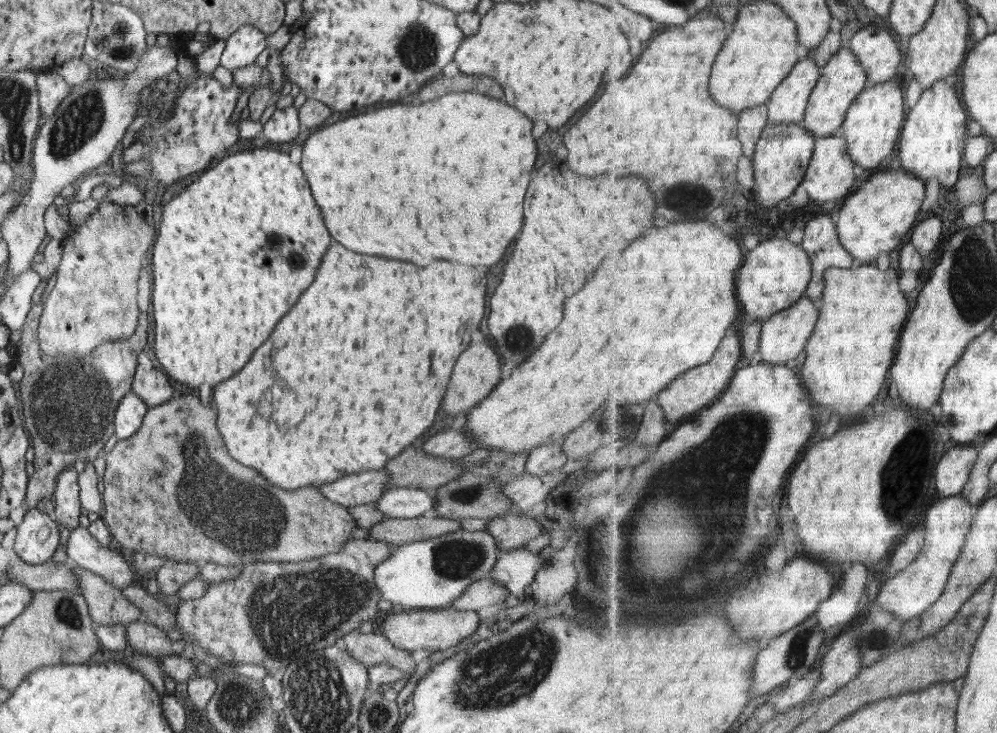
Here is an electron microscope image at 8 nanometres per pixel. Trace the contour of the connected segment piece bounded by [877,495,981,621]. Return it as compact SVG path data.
M962 495L947 497L934 505L930 509L927 521L927 549L910 568L892 574L883 585L877 604L884 605L887 609L891 608L899 617L904 617L908 621L923 615L936 605L949 589L954 569L965 553L965 546L969 542L969 535L972 533L980 507L981 505L970 502L968 497Z

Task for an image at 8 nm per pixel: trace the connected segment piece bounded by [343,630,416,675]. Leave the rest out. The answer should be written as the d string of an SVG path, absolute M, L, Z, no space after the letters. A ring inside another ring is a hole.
M359 630L346 633L343 636L347 653L360 662L366 669L388 664L398 668L403 675L412 675L415 672L416 663L412 657L412 651L396 648L385 636L380 634L364 634Z

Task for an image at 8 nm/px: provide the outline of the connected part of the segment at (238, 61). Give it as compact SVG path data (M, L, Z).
M245 24L226 39L220 64L237 76L245 66L255 63L258 55L268 46L267 36L253 24Z

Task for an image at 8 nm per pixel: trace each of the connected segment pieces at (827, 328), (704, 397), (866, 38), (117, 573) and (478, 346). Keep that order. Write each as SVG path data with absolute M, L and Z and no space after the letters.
M872 264L857 269L834 267L825 273L825 303L807 348L802 374L817 406L840 412L844 422L862 412L871 412L891 381L890 370L896 364L912 304L900 286L901 269L882 270Z
M734 330L725 338L717 357L712 362L689 370L688 373L674 381L670 388L661 392L658 398L659 403L664 407L669 420L672 423L680 422L682 418L700 412L721 399L724 394L722 390L728 390L734 376L737 376L736 372L739 371L740 360L744 358L744 349L742 334Z
M870 26L855 34L850 48L862 59L862 64L869 70L870 81L875 85L890 82L904 60L902 48L896 36L885 26Z
M78 526L71 530L65 548L71 564L102 576L116 589L122 590L134 580L134 571L126 554L102 547L87 527Z
M487 339L482 342L475 342L462 352L462 356L458 358L444 402L442 402L442 410L450 417L459 419L472 410L478 403L481 403L490 393L491 390L499 383L500 378L500 362L498 352L495 346Z

